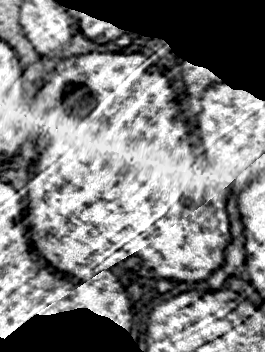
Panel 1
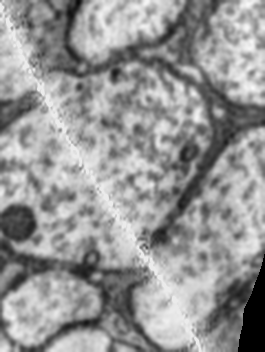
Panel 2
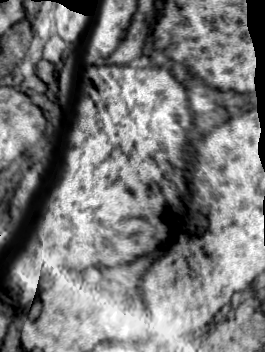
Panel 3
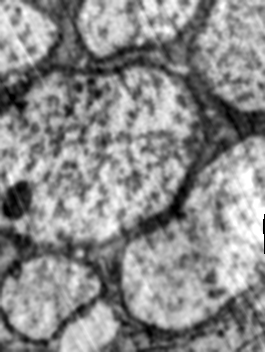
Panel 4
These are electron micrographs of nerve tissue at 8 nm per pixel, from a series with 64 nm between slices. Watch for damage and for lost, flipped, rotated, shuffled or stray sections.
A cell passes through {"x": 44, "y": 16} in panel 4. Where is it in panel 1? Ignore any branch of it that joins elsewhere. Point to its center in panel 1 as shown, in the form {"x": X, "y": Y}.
{"x": 238, "y": 130}

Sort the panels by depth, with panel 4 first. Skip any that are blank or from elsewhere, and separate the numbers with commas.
4, 1, 2, 3

